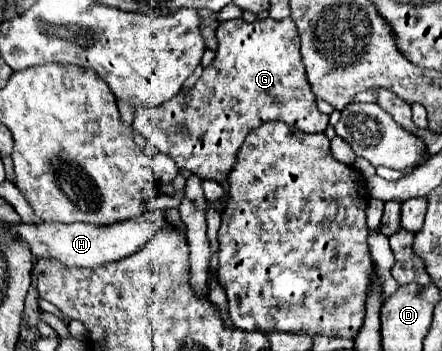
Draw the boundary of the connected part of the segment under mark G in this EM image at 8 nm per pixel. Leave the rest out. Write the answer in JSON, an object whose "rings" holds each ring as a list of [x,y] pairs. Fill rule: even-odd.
{"rings":[[[242,18],[222,22],[218,25],[218,50],[214,62],[204,68],[204,74],[196,86],[188,92],[178,92],[166,104],[158,108],[136,108],[132,128],[140,132],[148,144],[154,144],[162,154],[170,156],[178,168],[186,168],[198,178],[212,178],[222,182],[238,156],[244,138],[264,122],[280,120],[302,132],[324,132],[328,126],[328,116],[316,108],[316,96],[308,84],[304,64],[300,58],[300,36],[290,18],[286,20],[256,20],[252,24]]]}

